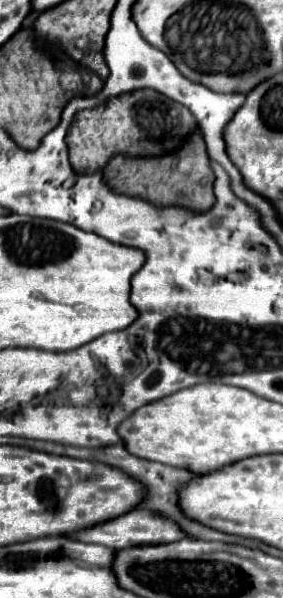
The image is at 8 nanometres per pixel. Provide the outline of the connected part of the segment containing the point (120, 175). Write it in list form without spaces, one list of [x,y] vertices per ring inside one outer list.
[[[201,135],[193,137],[187,143],[187,147],[183,147],[173,157],[165,157],[165,159],[113,157],[109,165],[103,169],[103,181],[115,193],[149,201],[155,207],[185,207],[189,211],[203,213],[209,211],[215,203],[215,195],[213,195],[215,175],[209,167],[209,157]]]

